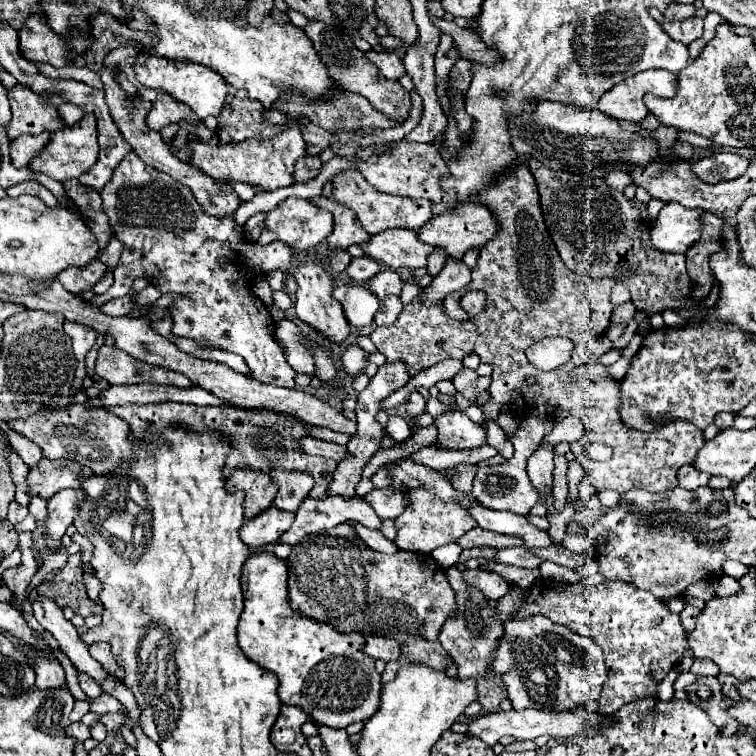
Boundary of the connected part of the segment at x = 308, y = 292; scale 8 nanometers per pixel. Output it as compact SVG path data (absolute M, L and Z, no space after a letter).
M312 254L304 256L300 260L300 264L296 266L294 278L298 282L298 292L296 292L296 316L312 326L314 330L318 330L324 338L328 338L334 344L342 344L348 336L350 336L350 324L342 314L340 302L336 302L332 298L332 276L328 272L328 268L324 268L322 262L318 262Z

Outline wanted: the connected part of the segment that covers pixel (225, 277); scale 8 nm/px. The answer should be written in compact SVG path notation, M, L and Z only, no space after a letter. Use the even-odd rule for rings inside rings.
M130 152L120 162L120 168L116 168L116 176L112 176L112 180L100 192L100 196L104 202L104 212L110 218L112 232L124 244L124 250L118 266L114 268L114 284L106 294L90 298L88 302L91 305L100 307L112 298L128 296L132 282L136 278L146 278L162 294L166 292L176 294L176 300L170 304L172 334L192 338L202 348L218 348L242 356L250 368L250 378L262 384L284 386L284 388L296 386L294 384L296 372L286 362L284 352L274 338L276 324L268 308L260 302L260 298L250 288L250 282L254 278L266 276L274 270L292 274L294 266L298 264L298 258L294 256L294 250L288 244L270 242L268 246L260 246L258 242L248 242L246 236L236 226L234 214L222 218L206 214L202 206L196 202L196 198L192 196L188 186L176 182L172 176L160 170L150 168L134 152Z

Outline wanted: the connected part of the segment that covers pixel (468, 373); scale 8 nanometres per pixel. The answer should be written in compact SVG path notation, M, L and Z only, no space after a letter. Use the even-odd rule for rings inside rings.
M464 368L462 372L458 372L458 376L452 380L454 386L456 386L456 390L464 398L468 398L472 404L476 404L476 400L480 396L480 392L476 390L476 380L478 380L478 374L474 370L468 370L468 368Z

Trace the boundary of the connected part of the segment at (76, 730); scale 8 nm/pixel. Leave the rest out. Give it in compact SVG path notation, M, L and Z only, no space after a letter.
M82 722L70 724L70 726L66 728L66 734L72 736L72 738L76 738L78 742L84 742L84 740L88 740L88 738L92 736L92 734L90 734L90 728L88 728L86 724L82 724Z

